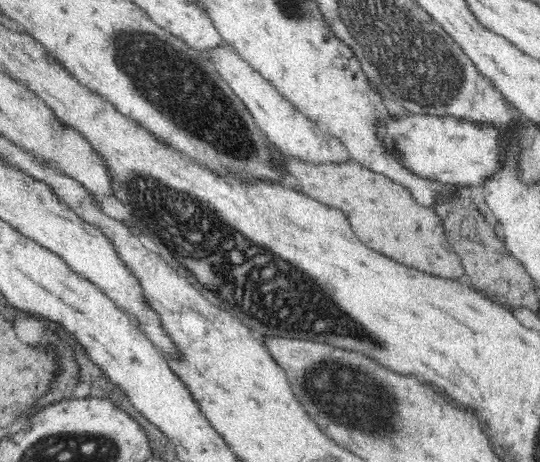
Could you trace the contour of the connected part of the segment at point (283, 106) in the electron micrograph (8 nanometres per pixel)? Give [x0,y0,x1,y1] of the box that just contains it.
[207,41,351,164]

